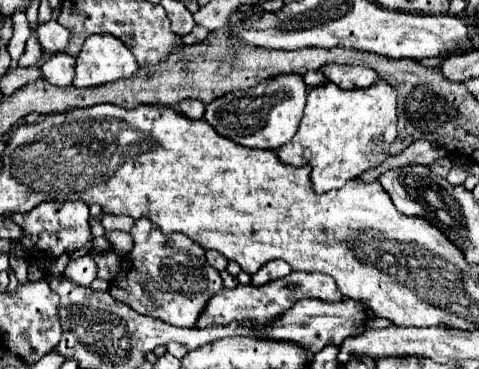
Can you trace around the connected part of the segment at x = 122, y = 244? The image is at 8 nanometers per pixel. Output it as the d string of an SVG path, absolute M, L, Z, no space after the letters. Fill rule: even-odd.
M114 230L114 232L106 232L104 236L108 238L108 242L110 242L112 250L114 250L116 254L120 254L120 256L126 256L126 254L132 250L132 246L134 246L134 242L132 242L132 236L130 236L128 232Z

